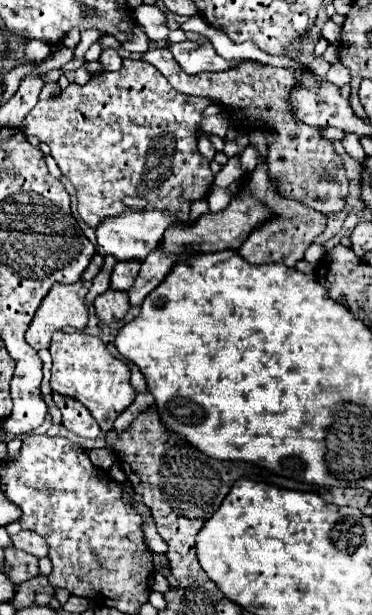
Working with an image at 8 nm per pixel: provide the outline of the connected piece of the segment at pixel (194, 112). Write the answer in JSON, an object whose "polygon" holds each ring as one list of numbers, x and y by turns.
{"polygon":[[124,59,122,69,116,73,96,73,86,85,70,83,60,95,38,101,24,119,24,133,36,135,50,145,62,175,76,187,78,213,90,227,96,227,100,217,128,211,124,197,142,197,146,201,144,209,170,213,186,221,190,219,190,201,204,199,214,183,214,173,198,151,198,125,208,105,212,101,206,97,192,97,172,89,156,67,144,61]]}

